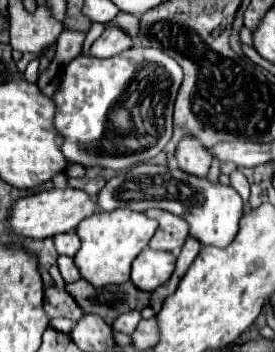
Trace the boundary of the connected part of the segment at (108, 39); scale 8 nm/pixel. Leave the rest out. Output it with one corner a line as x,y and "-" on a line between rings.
111,27
111,29
105,29
103,35
91,45
89,55
99,57
99,59
107,59
107,57
119,55
131,47
133,47
133,39
129,35
125,35
121,29

